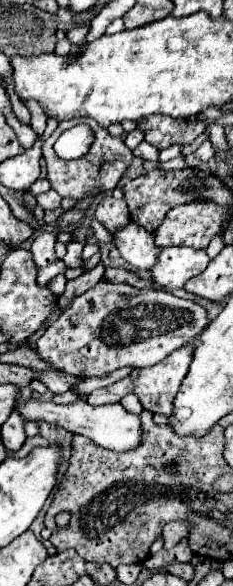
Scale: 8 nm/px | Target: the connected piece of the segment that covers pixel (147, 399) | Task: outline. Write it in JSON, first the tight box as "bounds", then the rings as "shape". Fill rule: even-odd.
{"bounds":[87,345,193,415],"shape":[[[187,345],[183,349],[177,349],[175,353],[171,353],[171,357],[167,357],[167,361],[161,361],[159,365],[153,365],[151,369],[133,369],[125,379],[105,387],[105,389],[97,389],[93,391],[87,401],[91,401],[93,405],[101,405],[101,403],[119,403],[125,395],[135,393],[141,401],[141,405],[151,411],[151,413],[161,413],[161,415],[171,415],[173,413],[173,399],[181,387],[181,381],[185,379],[187,371],[189,371],[189,363],[193,361],[193,345]]]}

